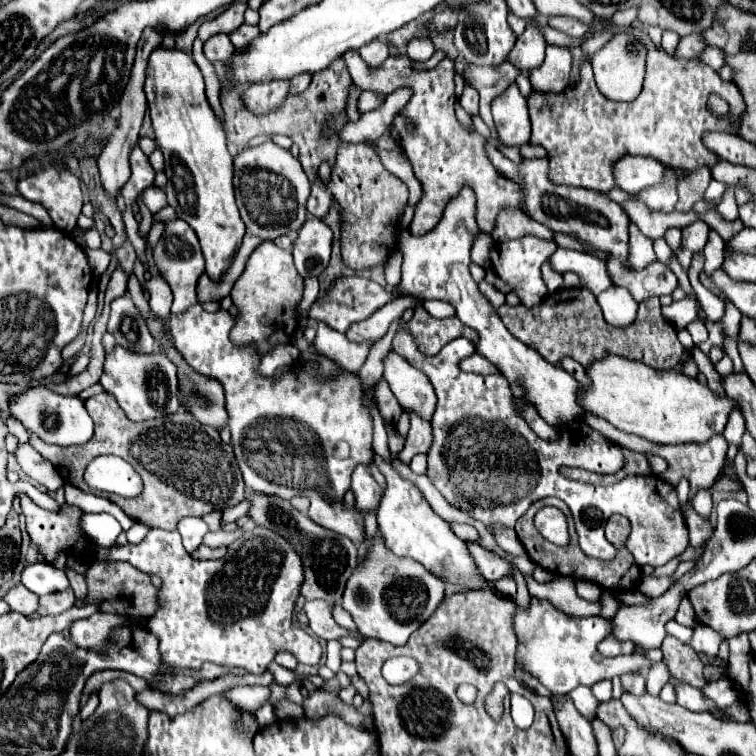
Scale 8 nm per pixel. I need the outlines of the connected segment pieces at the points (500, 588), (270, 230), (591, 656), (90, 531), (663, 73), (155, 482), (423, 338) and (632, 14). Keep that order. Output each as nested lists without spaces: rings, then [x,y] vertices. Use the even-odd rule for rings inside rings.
[[[501,578],[501,580],[495,580],[493,582],[493,588],[501,594],[501,596],[505,596],[505,598],[513,598],[515,596],[515,582],[513,582],[513,578]]]
[[[265,142],[257,148],[245,148],[233,160],[233,166],[235,166],[235,178],[233,178],[235,198],[237,198],[241,218],[247,226],[247,232],[245,232],[243,244],[241,244],[233,264],[229,266],[229,272],[225,272],[217,282],[211,280],[207,272],[201,274],[201,278],[197,282],[197,300],[199,302],[227,296],[231,292],[231,286],[243,272],[251,252],[263,240],[275,240],[277,236],[287,234],[289,230],[301,228],[301,224],[305,222],[305,214],[307,214],[305,204],[307,204],[307,198],[311,192],[311,182],[305,176],[299,160],[293,158],[289,154],[289,150],[283,150],[273,142]]]
[[[531,598],[527,610],[517,608],[515,632],[517,632],[517,664],[529,674],[539,678],[543,686],[553,694],[569,694],[577,686],[593,686],[599,680],[611,680],[633,672],[647,672],[651,662],[643,654],[625,654],[617,658],[603,658],[597,652],[597,644],[611,634],[613,625],[603,616],[571,618],[559,612],[551,602]]]
[[[83,514],[81,532],[97,546],[111,546],[121,534],[121,524],[109,514]]]
[[[651,50],[647,54],[647,68],[643,90],[633,102],[615,102],[601,96],[595,80],[591,62],[583,60],[579,66],[579,80],[561,92],[537,92],[533,90],[529,96],[529,116],[533,124],[529,144],[541,144],[549,150],[549,180],[555,184],[565,186],[585,186],[595,188],[601,192],[609,192],[615,186],[613,164],[623,156],[655,156],[667,162],[672,168],[687,168],[695,171],[699,166],[712,168],[719,160],[717,154],[711,152],[703,144],[703,134],[719,130],[719,132],[737,132],[737,124],[741,124],[741,116],[745,112],[745,102],[739,88],[733,82],[725,82],[713,68],[707,68],[705,62],[691,58],[691,60],[677,60],[667,56],[661,50]],[[711,94],[721,96],[729,104],[729,114],[725,118],[711,116],[707,112],[707,98]]]
[[[99,392],[87,402],[87,412],[95,422],[95,434],[81,446],[51,446],[31,436],[31,446],[47,458],[61,478],[83,492],[99,494],[83,482],[83,472],[93,456],[117,454],[131,462],[143,478],[143,492],[137,498],[119,498],[115,494],[99,494],[115,502],[127,516],[149,528],[175,530],[181,518],[203,516],[219,506],[233,506],[243,500],[243,476],[239,472],[235,452],[231,444],[225,444],[219,432],[211,426],[199,424],[189,412],[179,410],[177,414],[163,416],[159,420],[147,420],[133,424],[119,408],[117,400],[109,392]]]
[[[423,306],[415,308],[415,316],[411,318],[411,322],[407,324],[411,334],[415,336],[421,352],[425,354],[437,354],[443,344],[447,344],[449,340],[463,336],[471,342],[479,342],[477,332],[473,332],[473,328],[465,328],[465,324],[461,324],[461,320],[457,318],[445,318],[445,320],[437,320],[433,318]]]
[[[625,8],[625,10],[619,10],[619,14],[611,17],[611,22],[614,24],[625,25],[631,24],[637,20],[637,8]]]

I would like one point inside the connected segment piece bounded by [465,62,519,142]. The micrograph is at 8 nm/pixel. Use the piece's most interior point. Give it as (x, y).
(490, 82)

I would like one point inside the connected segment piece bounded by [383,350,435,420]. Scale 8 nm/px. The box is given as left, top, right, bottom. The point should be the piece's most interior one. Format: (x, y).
(413, 390)

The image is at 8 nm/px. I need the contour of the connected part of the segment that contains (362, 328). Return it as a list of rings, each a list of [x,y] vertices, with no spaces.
[[[397,298],[395,302],[385,304],[385,308],[379,308],[373,316],[369,316],[369,320],[361,320],[361,324],[353,324],[353,328],[349,328],[349,332],[345,332],[345,336],[351,342],[365,342],[365,340],[377,340],[381,338],[389,324],[403,314],[405,308],[413,306],[415,300],[413,298]]]

